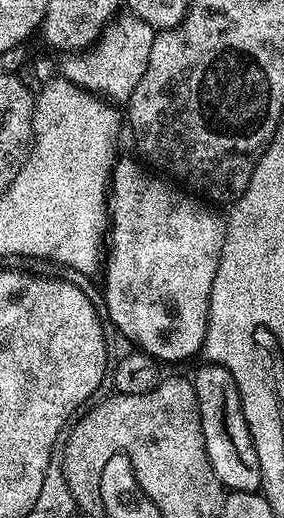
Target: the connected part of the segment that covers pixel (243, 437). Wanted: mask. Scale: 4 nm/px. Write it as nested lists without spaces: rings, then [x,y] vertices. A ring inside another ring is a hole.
[[[203,363],[203,368],[192,376],[194,389],[196,390],[196,402],[200,406],[200,422],[204,430],[204,446],[208,450],[208,462],[212,462],[212,470],[216,470],[216,478],[222,483],[223,489],[230,492],[256,492],[262,487],[262,475],[260,474],[260,458],[256,458],[256,446],[252,446],[252,434],[248,434],[248,422],[244,422],[244,410],[240,406],[240,390],[236,390],[236,378],[232,378],[232,374],[228,370],[224,370],[224,366]]]

